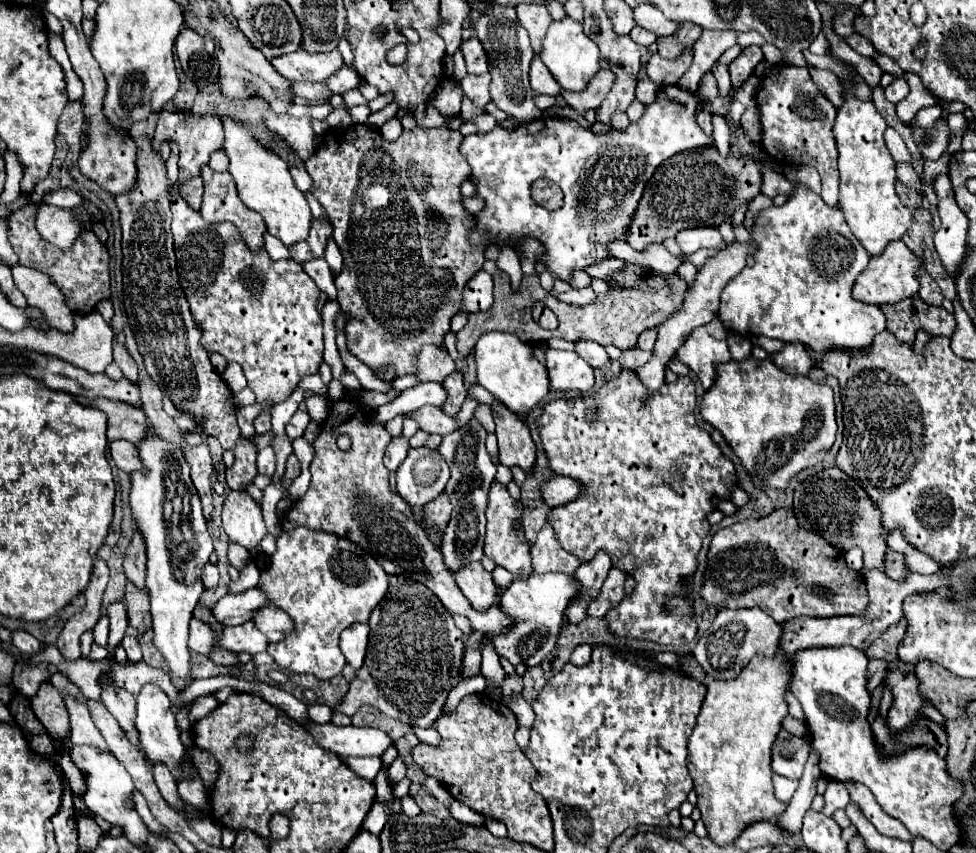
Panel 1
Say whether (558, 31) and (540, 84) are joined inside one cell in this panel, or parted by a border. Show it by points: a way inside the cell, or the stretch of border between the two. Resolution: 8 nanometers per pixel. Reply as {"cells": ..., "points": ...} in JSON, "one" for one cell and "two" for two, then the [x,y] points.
{"cells":"two","points":[[539,55],[543,64],[547,66],[553,78],[562,86],[562,89]]}

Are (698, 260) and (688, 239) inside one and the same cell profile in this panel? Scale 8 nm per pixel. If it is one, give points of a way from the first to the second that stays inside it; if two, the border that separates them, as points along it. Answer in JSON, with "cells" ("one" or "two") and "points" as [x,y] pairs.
{"cells":"two","points":[[685,258],[689,257],[691,254],[694,254],[695,252],[697,252],[697,250],[717,249],[721,246]]}

